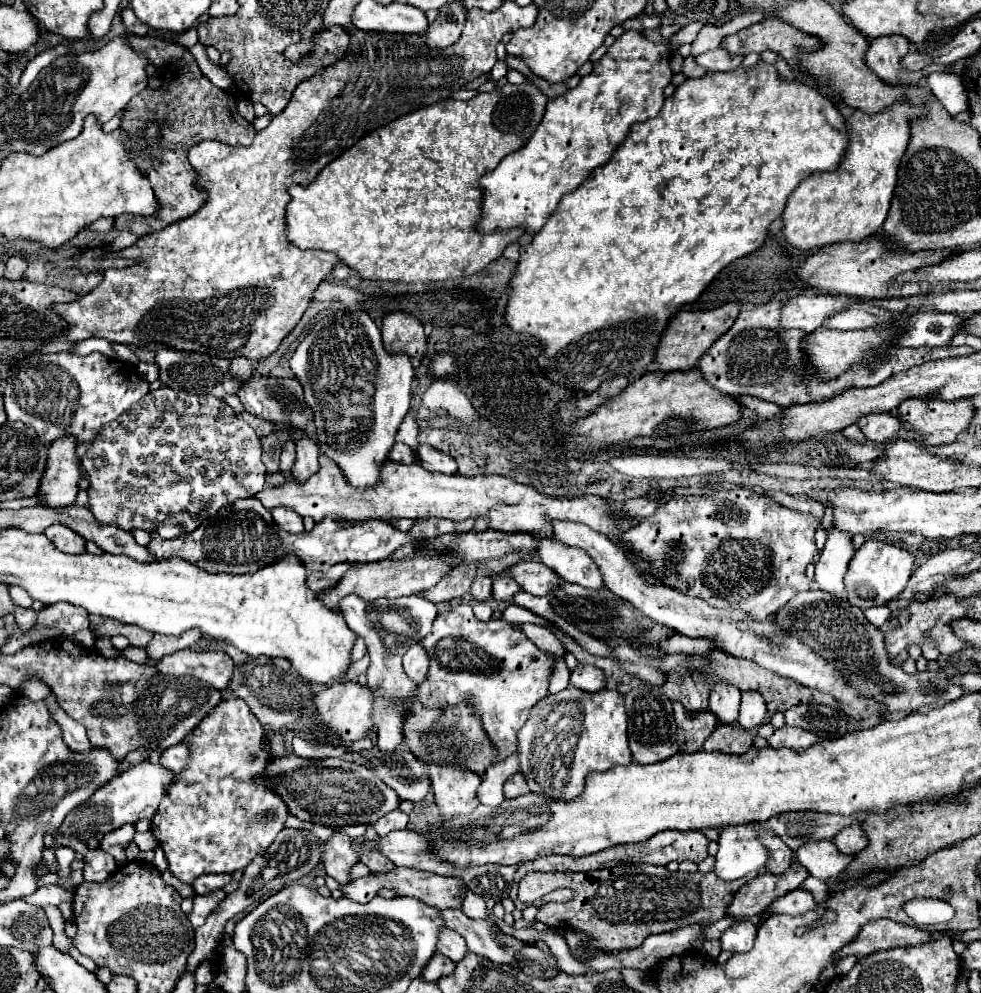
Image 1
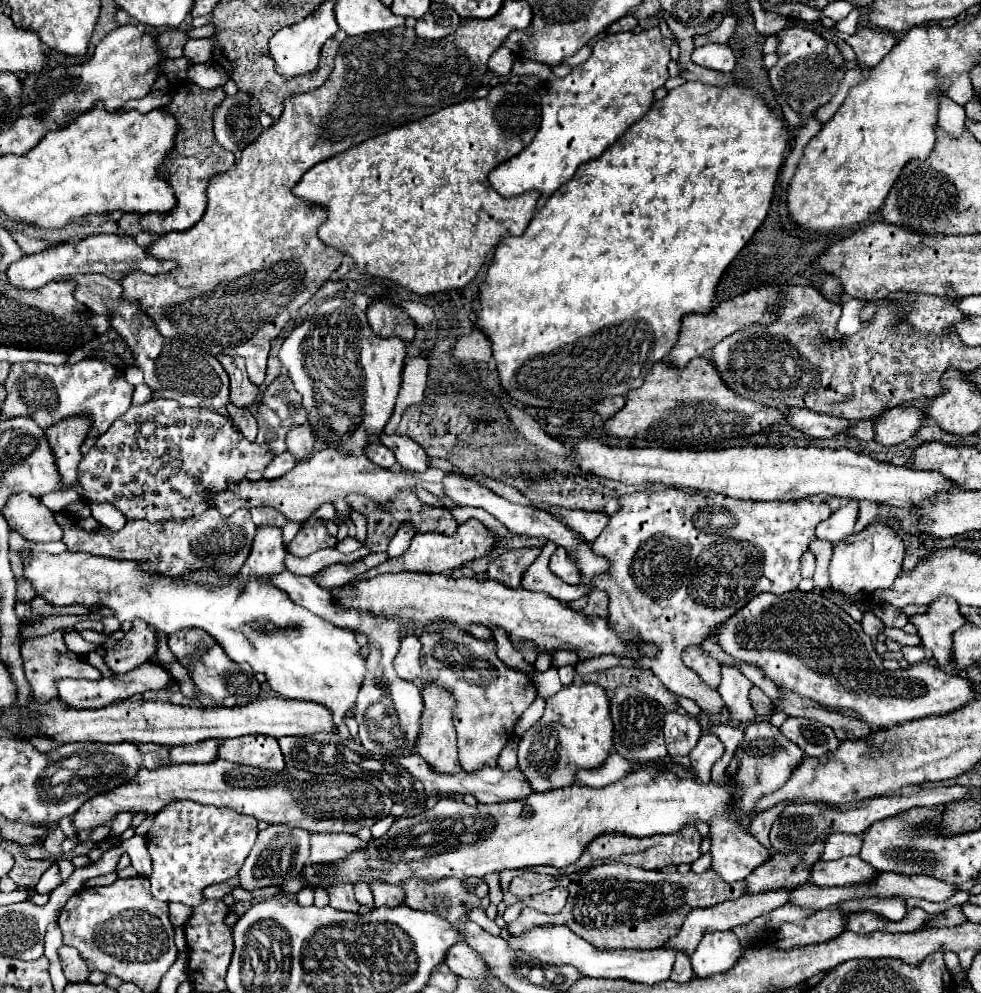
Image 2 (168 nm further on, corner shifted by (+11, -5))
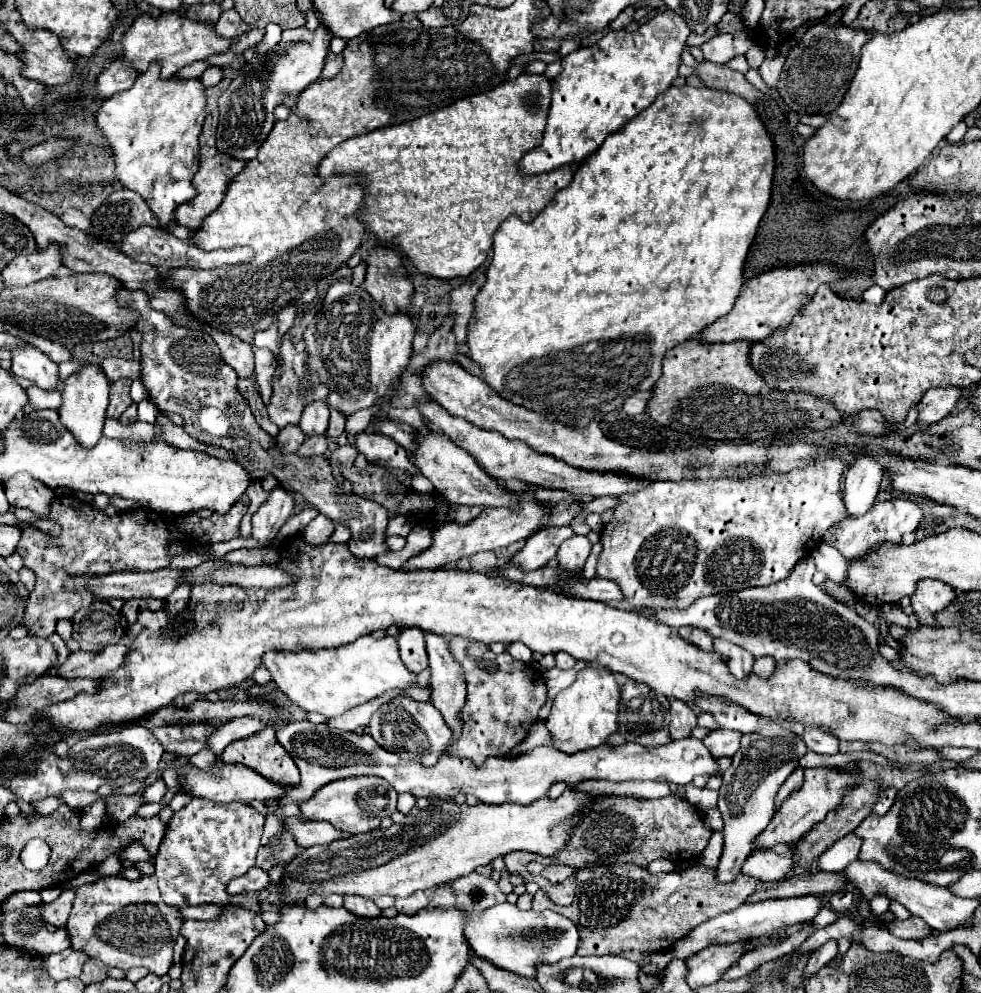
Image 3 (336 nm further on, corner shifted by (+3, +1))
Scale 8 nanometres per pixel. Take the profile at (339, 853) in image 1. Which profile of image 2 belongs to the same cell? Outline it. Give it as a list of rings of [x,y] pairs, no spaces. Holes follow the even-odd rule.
[[[341,884],[339,888],[329,888],[329,906],[337,908],[337,910],[349,910],[349,912],[359,912],[359,902],[355,900],[353,894],[353,886],[351,884]]]

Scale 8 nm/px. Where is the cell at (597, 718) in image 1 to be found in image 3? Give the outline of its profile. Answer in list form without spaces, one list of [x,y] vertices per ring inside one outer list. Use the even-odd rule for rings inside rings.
[[[583,668],[577,680],[561,690],[551,706],[547,718],[547,730],[551,734],[549,746],[565,754],[575,754],[579,750],[603,746],[613,732],[617,732],[617,710],[619,710],[619,686],[609,670],[603,668]]]

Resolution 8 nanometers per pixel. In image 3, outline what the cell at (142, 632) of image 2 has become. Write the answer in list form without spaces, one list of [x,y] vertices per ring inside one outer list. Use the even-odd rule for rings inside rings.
[[[123,634],[117,644],[105,646],[103,650],[73,652],[63,666],[51,668],[49,674],[63,678],[103,678],[107,672],[117,670],[123,664],[127,650],[131,650],[131,642],[135,642],[135,638],[131,638],[131,634]]]

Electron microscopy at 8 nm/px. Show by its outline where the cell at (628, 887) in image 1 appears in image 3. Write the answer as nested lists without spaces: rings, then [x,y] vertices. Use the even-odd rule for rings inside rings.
[[[531,862],[531,864],[527,864],[527,870],[533,876],[543,876],[551,882],[563,882],[569,874],[577,878],[577,896],[575,896],[571,906],[557,908],[543,892],[536,892],[533,895],[533,908],[535,910],[551,908],[551,910],[571,918],[571,922],[575,922],[575,926],[579,930],[579,936],[581,936],[581,944],[579,944],[579,950],[577,950],[579,956],[619,954],[621,958],[627,958],[627,960],[633,960],[633,962],[639,962],[649,952],[669,948],[675,940],[683,938],[697,924],[705,922],[709,918],[715,918],[717,914],[735,910],[739,904],[745,902],[747,896],[751,896],[757,890],[757,884],[759,884],[757,878],[747,878],[745,874],[737,874],[735,880],[727,882],[727,884],[715,882],[715,868],[707,868],[703,864],[695,864],[687,870],[667,872],[667,874],[651,874],[647,868],[641,868],[641,866],[635,866],[635,864],[591,866],[591,868],[575,870],[571,866],[543,866],[543,864]]]

